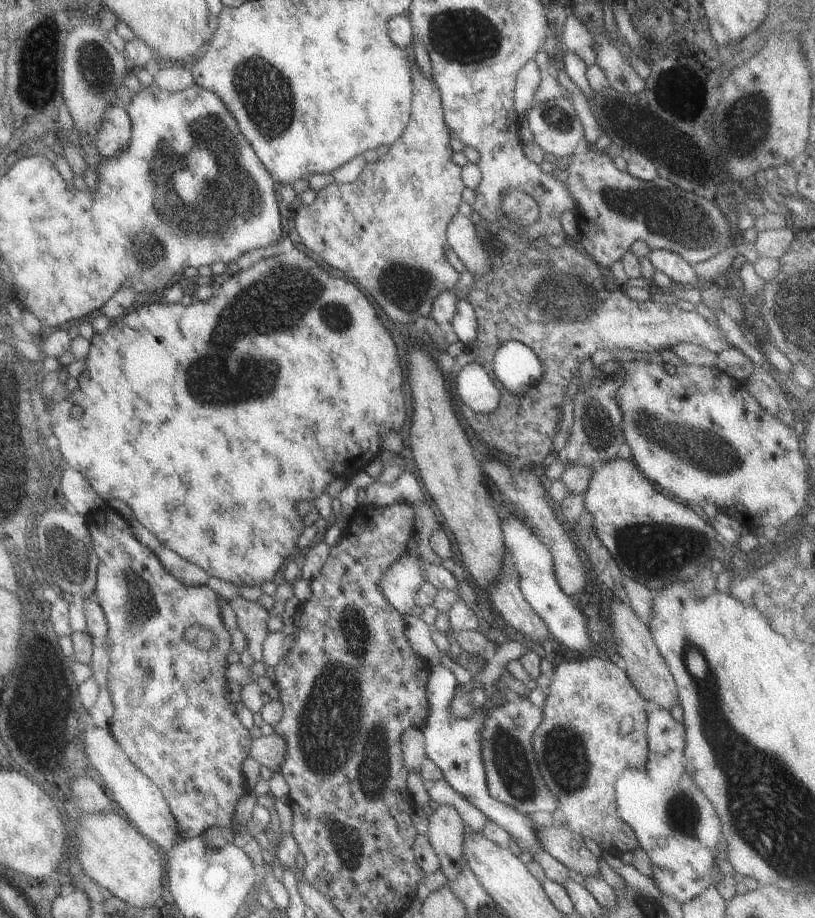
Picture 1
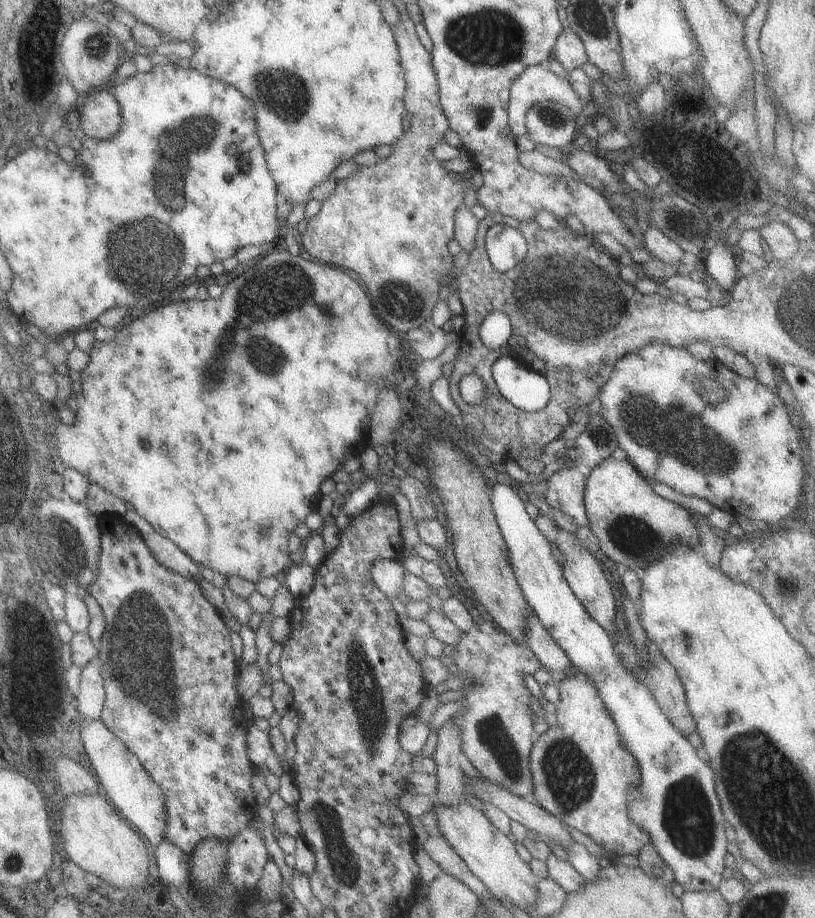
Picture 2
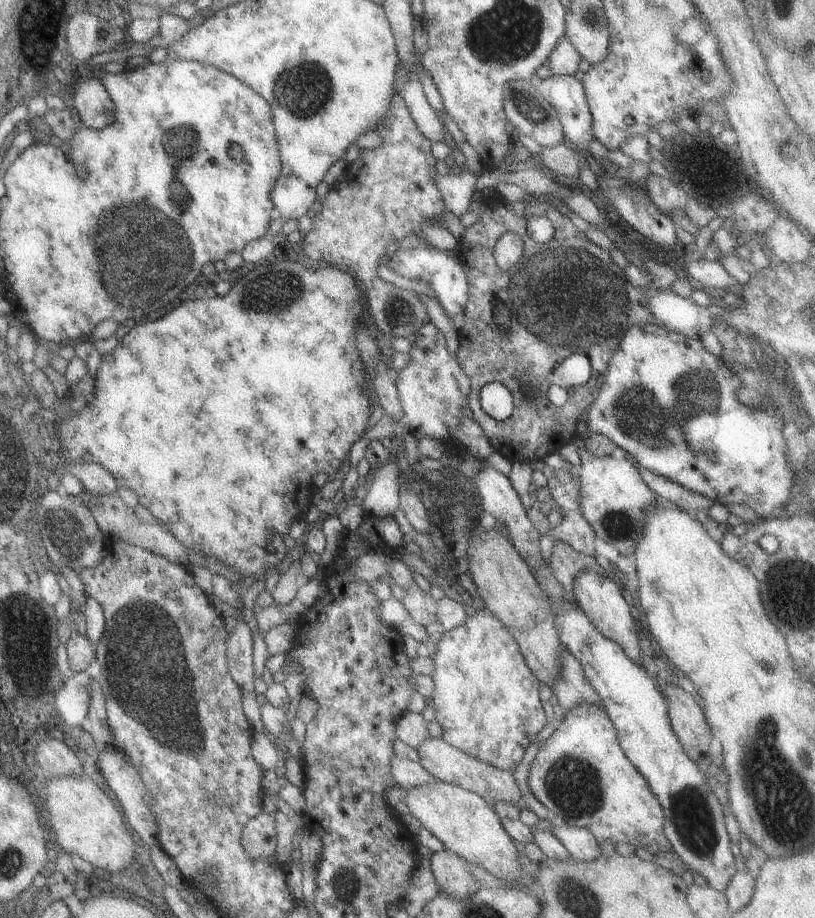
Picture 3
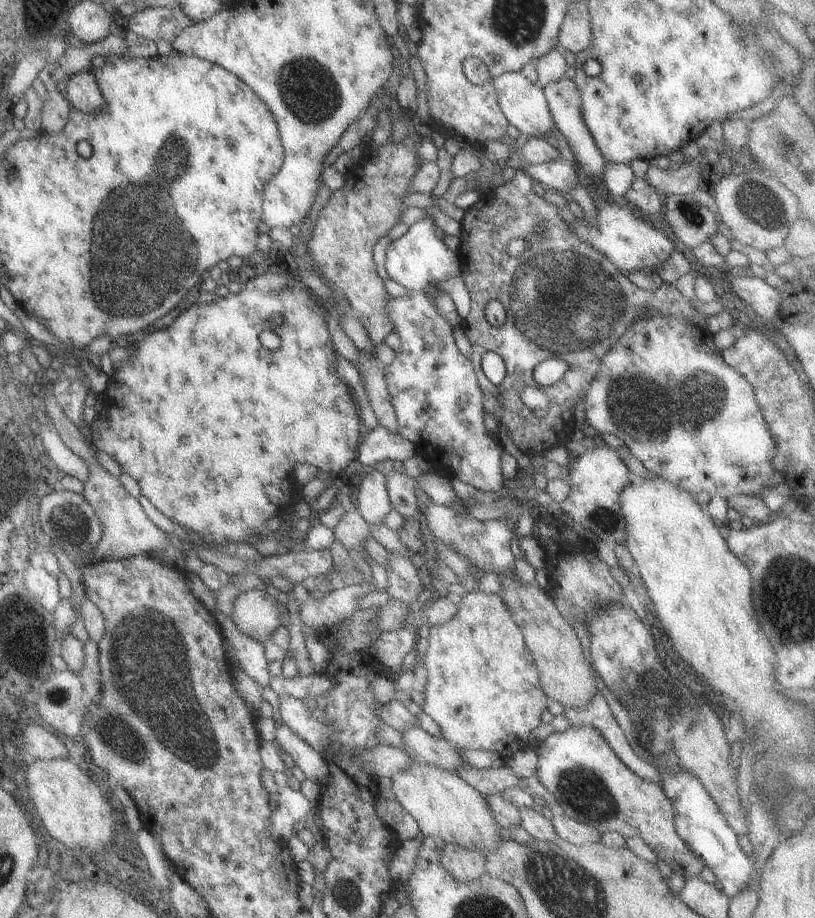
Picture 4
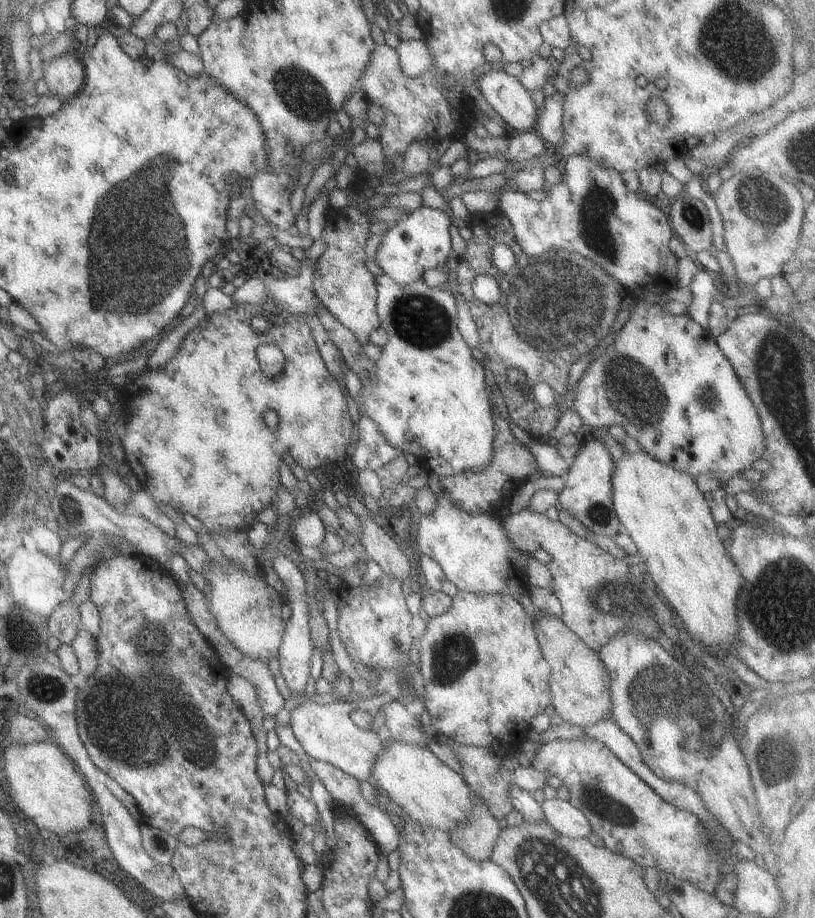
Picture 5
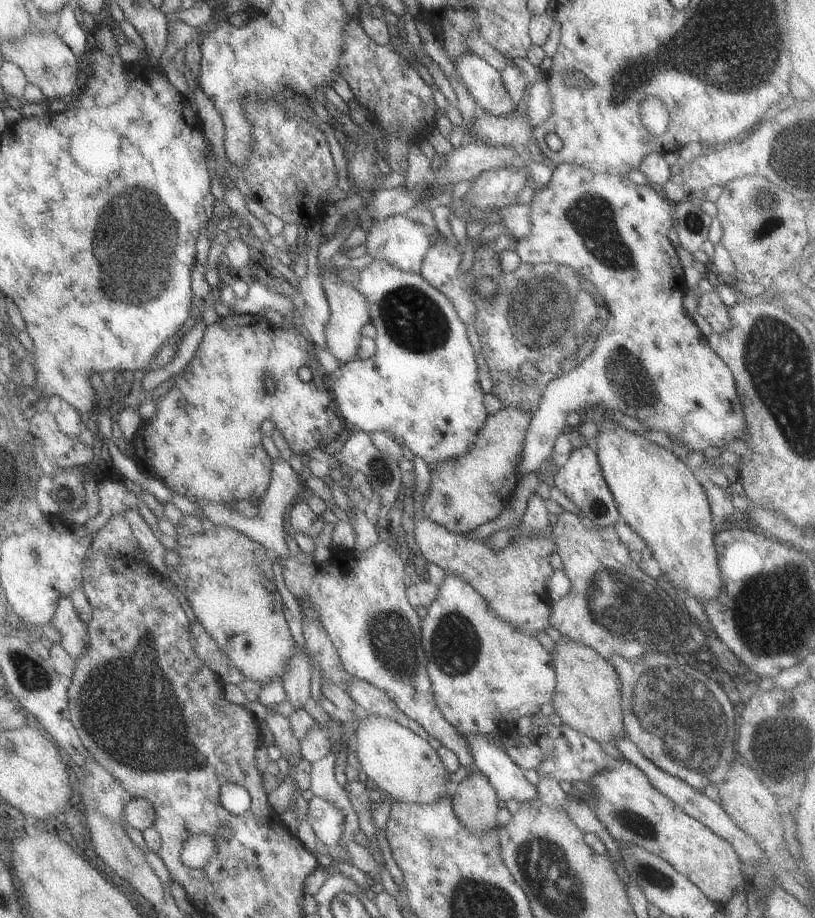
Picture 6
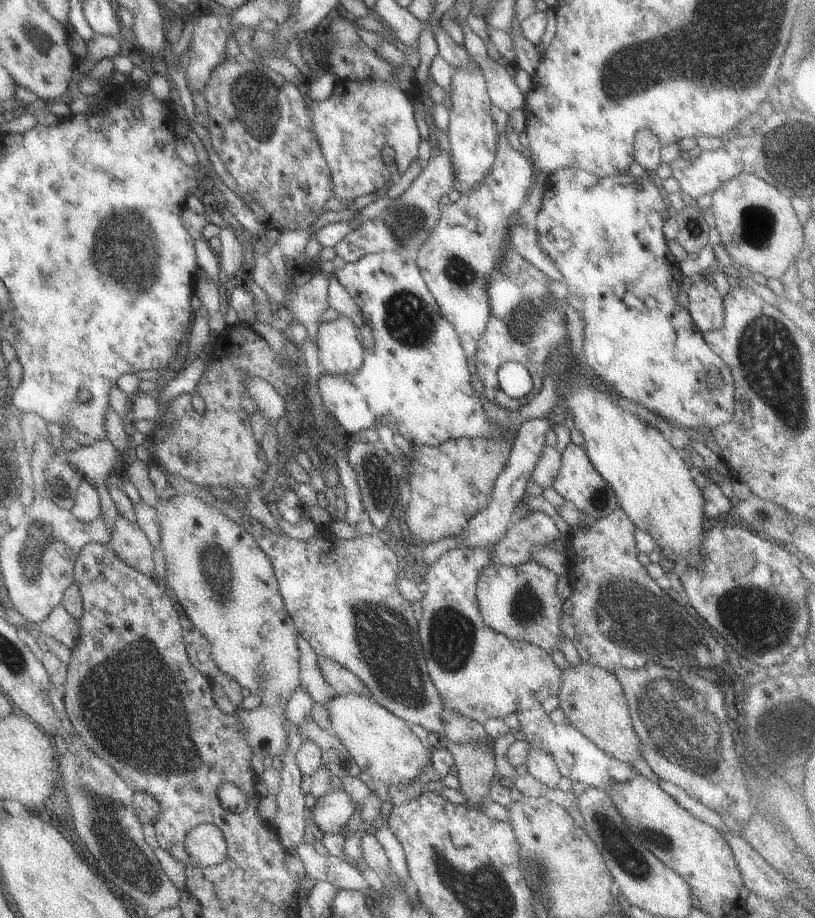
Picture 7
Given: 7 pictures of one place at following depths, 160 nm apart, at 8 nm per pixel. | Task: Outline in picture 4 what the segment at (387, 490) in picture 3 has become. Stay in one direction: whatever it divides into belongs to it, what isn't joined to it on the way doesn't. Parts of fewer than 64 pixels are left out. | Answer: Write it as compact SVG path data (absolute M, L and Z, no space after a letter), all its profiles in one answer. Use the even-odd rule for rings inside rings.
M371 469L360 479L356 491L357 511L368 525L382 525L382 520L392 506L386 491L386 478Z

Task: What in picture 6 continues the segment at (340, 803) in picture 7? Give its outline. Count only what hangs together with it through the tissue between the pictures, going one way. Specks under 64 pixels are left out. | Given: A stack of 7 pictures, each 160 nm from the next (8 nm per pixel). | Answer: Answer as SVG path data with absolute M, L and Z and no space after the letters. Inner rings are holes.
M313 796L307 801L307 813L304 818L313 829L316 840L327 848L338 844L342 816L342 812L324 798Z

